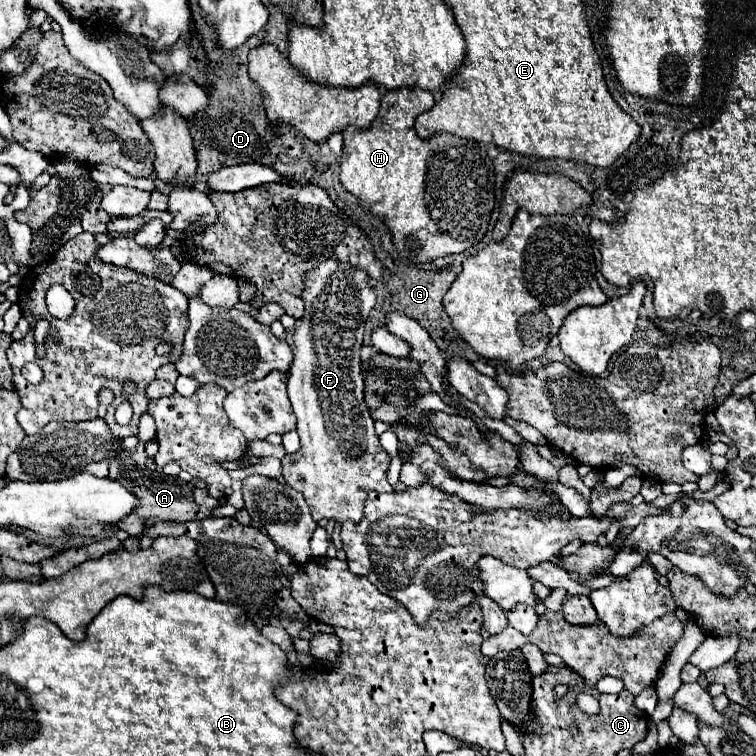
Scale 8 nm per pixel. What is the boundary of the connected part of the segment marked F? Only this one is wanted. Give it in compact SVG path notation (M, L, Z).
M335 259L323 261L319 267L311 269L305 277L305 315L297 321L295 329L295 349L293 363L287 381L287 393L291 407L297 415L297 433L301 437L301 449L297 453L283 457L283 477L289 487L303 493L311 515L315 521L333 519L345 523L347 519L359 523L363 519L363 509L367 495L371 491L393 491L387 481L387 469L391 455L379 445L373 429L365 399L363 399L363 377L359 349L363 345L365 323L369 311L375 305L375 291L369 285L365 271L349 267L349 263L337 263Z

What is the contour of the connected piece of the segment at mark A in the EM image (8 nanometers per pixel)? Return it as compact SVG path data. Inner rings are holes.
M139 443L135 449L123 451L119 457L115 457L115 461L109 467L111 479L123 481L129 491L135 491L135 495L139 495L139 507L135 507L135 511L131 511L131 515L123 519L123 523L117 523L119 529L135 537L141 535L145 521L191 521L197 513L197 503L193 501L193 491L189 489L189 485L177 477L151 471L147 467L147 461L149 455L145 451L145 445Z

